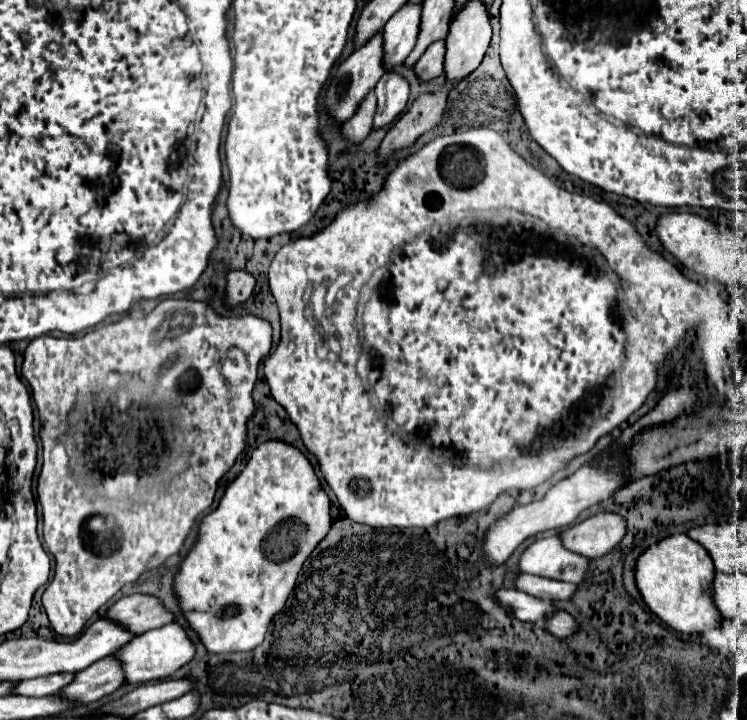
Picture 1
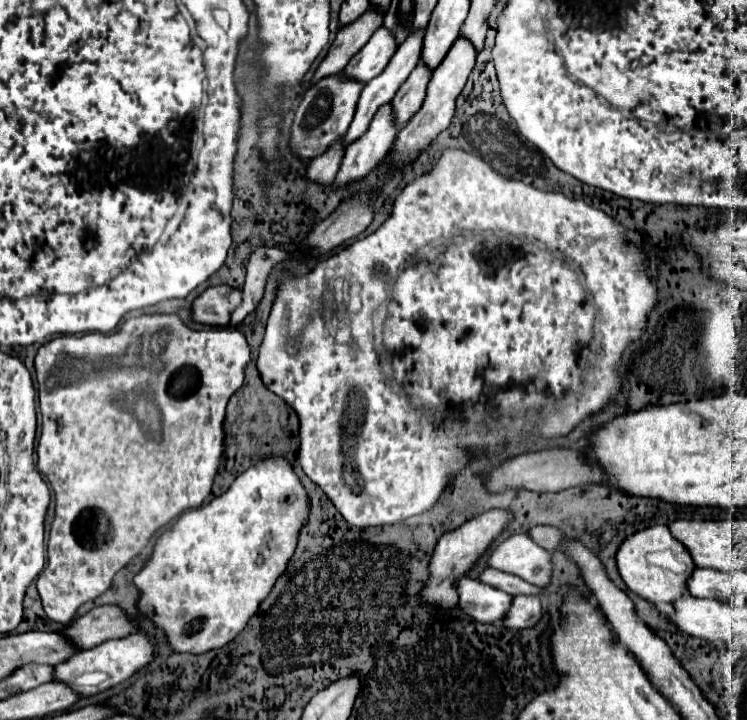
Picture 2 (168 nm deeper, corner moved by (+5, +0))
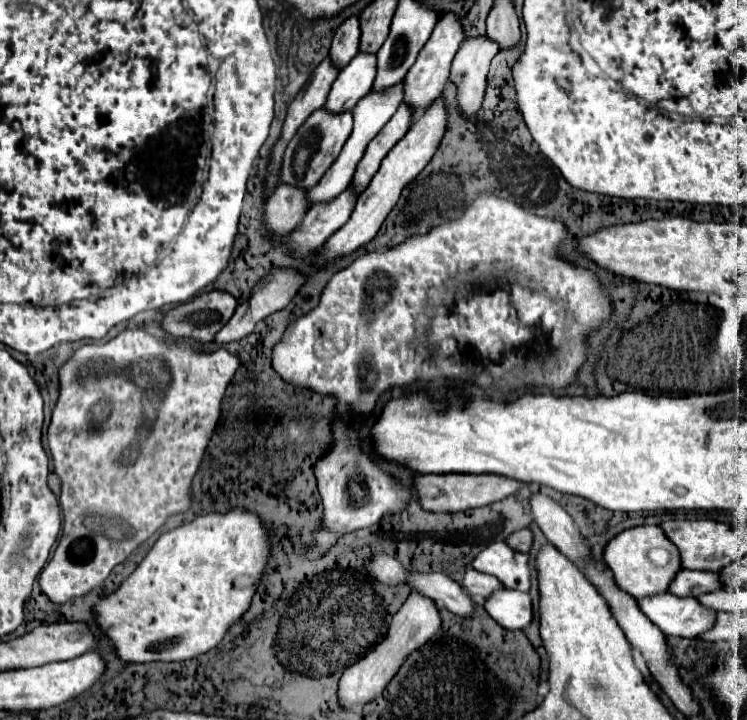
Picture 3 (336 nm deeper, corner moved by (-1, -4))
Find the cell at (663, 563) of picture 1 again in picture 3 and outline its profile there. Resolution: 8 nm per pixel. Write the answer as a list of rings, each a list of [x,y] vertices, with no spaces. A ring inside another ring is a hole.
[[[637,526],[617,534],[605,548],[605,562],[611,568],[617,586],[635,598],[667,592],[667,584],[671,584],[681,570],[679,550],[667,540],[659,526]]]

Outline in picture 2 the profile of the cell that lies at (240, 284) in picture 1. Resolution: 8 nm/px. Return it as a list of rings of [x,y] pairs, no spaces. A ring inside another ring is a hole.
[[[209,286],[191,304],[191,320],[205,326],[227,326],[229,312],[241,304],[241,292],[231,286]]]

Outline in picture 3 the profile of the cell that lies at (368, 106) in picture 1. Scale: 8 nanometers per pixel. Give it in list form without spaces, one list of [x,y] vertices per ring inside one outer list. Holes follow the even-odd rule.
[[[291,184],[277,186],[265,208],[265,228],[273,236],[283,236],[291,232],[303,220],[305,212],[311,206],[307,192],[309,190],[295,188]]]

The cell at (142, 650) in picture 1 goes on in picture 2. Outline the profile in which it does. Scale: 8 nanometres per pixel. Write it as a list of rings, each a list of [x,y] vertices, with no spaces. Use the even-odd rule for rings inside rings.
[[[129,634],[119,640],[107,640],[91,650],[77,652],[75,656],[71,656],[69,660],[65,660],[61,664],[55,664],[53,682],[67,684],[77,696],[87,698],[87,696],[93,696],[97,692],[103,692],[103,690],[127,680],[133,672],[137,672],[137,668],[147,666],[153,660],[153,654],[155,654],[153,640],[143,634]]]

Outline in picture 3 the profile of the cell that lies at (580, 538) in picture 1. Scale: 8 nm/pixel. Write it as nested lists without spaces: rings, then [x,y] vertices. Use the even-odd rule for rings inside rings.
[[[529,528],[517,530],[517,532],[513,532],[505,542],[507,542],[511,548],[519,550],[519,552],[529,552],[531,546],[533,546],[533,532],[531,532]]]

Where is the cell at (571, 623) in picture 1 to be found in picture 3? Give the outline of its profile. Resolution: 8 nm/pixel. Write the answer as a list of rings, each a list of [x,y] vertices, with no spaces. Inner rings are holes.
[[[499,590],[485,600],[485,610],[507,630],[525,630],[533,622],[533,604],[529,592]]]

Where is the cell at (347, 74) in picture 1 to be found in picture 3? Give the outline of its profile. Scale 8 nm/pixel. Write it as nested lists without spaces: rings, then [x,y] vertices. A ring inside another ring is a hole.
[[[325,108],[311,112],[311,116],[303,122],[303,126],[297,130],[297,134],[285,148],[283,168],[281,168],[283,182],[299,188],[313,188],[339,156],[343,144],[351,136],[351,130],[353,130],[353,114],[349,110],[339,114],[327,112]]]

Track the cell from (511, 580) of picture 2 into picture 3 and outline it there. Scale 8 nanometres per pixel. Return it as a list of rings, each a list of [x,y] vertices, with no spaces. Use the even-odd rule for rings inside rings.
[[[467,568],[463,586],[477,598],[487,598],[487,596],[491,596],[491,592],[497,592],[499,588],[505,588],[503,582],[495,580],[495,576],[477,572],[475,568]]]

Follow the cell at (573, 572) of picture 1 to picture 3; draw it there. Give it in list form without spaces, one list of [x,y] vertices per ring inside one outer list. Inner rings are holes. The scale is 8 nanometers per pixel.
[[[505,542],[489,544],[483,552],[479,552],[479,556],[473,560],[471,566],[479,572],[499,578],[507,588],[515,588],[523,592],[531,590],[533,566],[529,554],[515,552]]]

